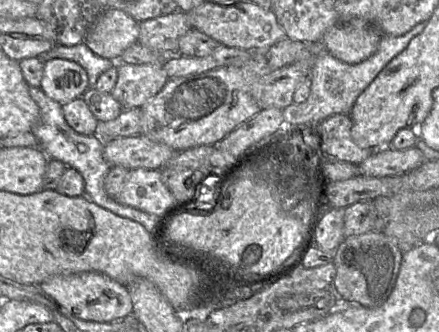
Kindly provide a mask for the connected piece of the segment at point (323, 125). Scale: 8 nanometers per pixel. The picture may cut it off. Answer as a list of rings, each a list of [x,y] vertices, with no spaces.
[[[349,114],[332,115],[316,125],[325,156],[359,165],[375,151],[360,148],[351,137],[351,127]]]

